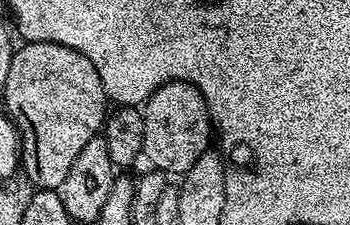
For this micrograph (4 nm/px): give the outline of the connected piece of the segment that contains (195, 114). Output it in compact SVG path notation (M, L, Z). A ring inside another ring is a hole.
M163 83L143 104L144 150L143 158L149 159L157 171L180 177L191 169L204 151L209 150L208 138L213 138L214 124L208 118L208 106L202 93L192 83Z

